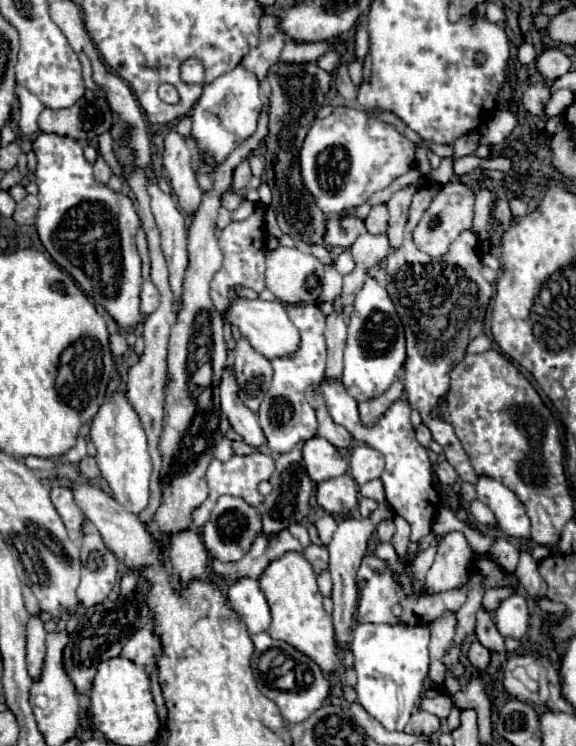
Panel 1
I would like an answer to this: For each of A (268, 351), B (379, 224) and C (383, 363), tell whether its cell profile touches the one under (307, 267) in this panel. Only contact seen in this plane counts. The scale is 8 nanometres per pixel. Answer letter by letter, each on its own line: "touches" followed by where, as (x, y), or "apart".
A: touches (281, 301)
B: apart
C: apart

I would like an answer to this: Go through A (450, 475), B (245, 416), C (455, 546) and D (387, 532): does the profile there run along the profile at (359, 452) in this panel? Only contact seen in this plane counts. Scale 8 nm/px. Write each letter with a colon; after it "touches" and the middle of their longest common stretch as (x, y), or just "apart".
A: apart
B: apart
C: apart
D: apart

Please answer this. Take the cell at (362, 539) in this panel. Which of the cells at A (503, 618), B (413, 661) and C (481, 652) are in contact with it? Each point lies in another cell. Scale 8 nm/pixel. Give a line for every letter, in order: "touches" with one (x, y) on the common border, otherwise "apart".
A: apart
B: touches (351, 635)
C: apart

